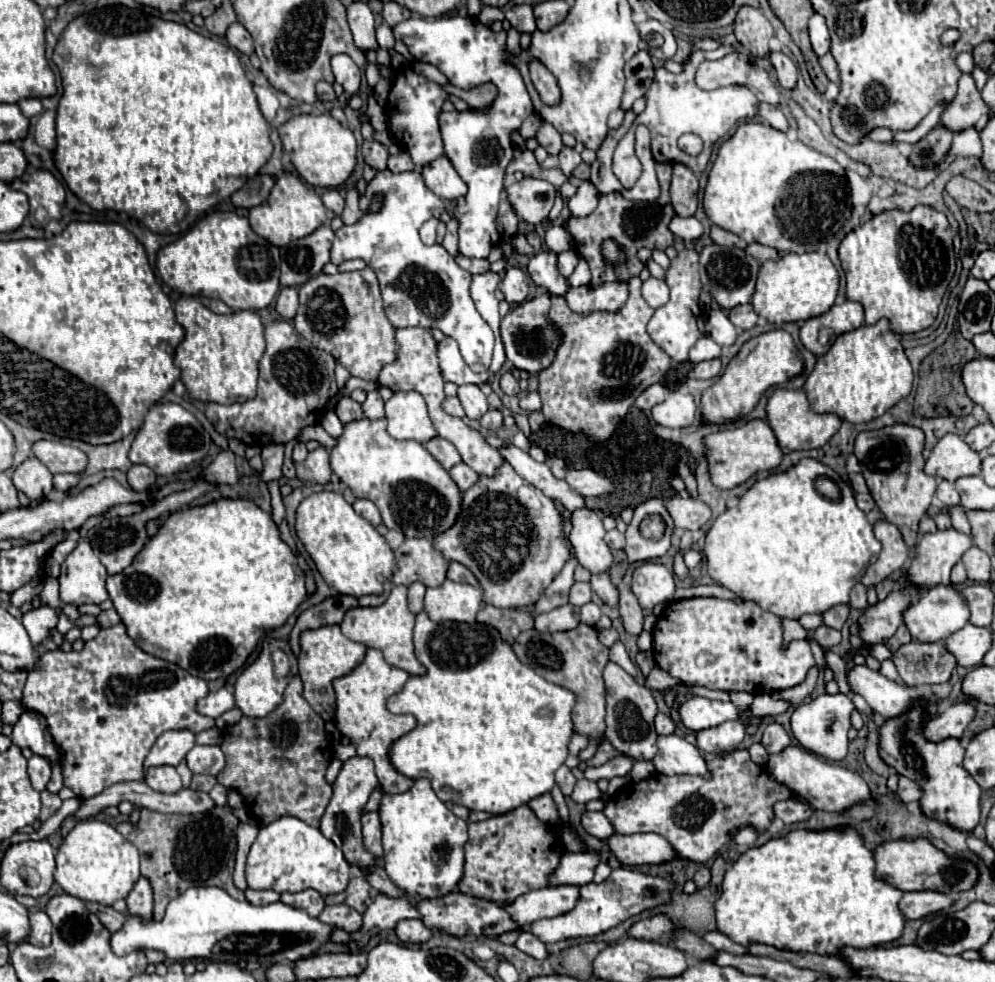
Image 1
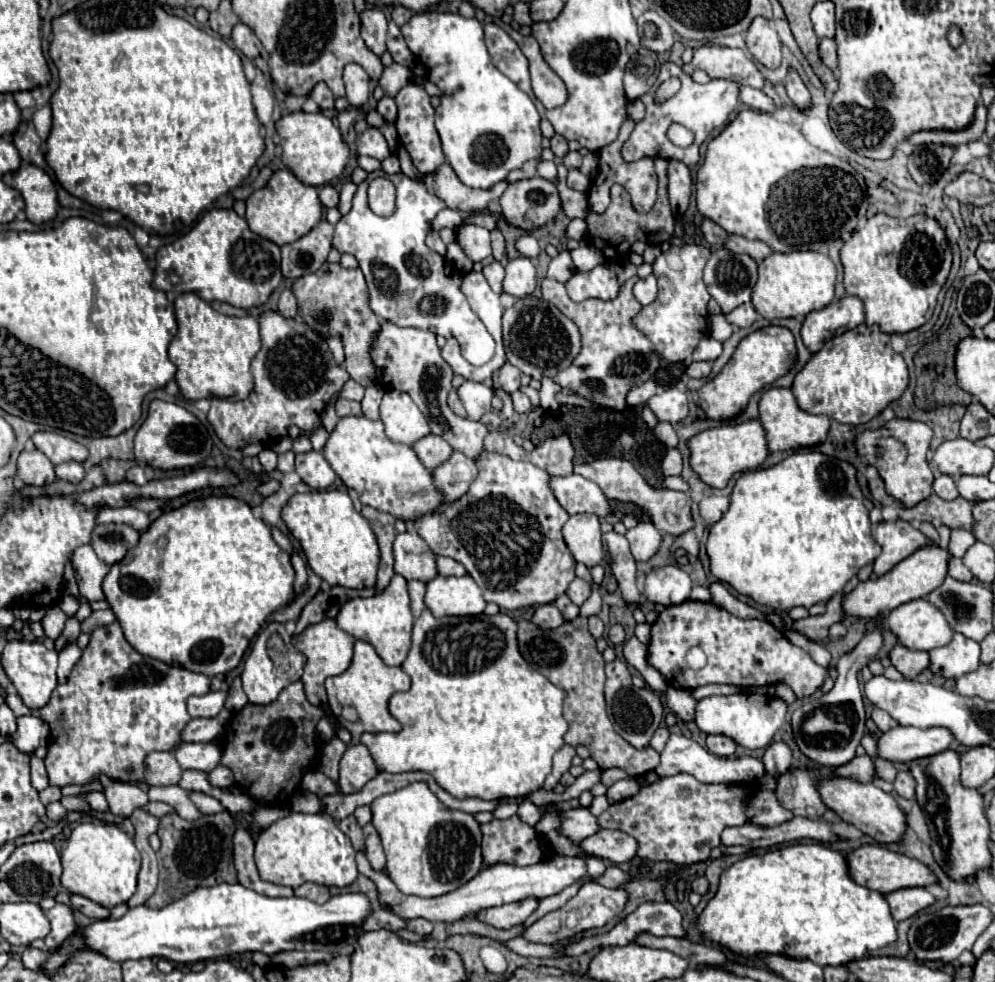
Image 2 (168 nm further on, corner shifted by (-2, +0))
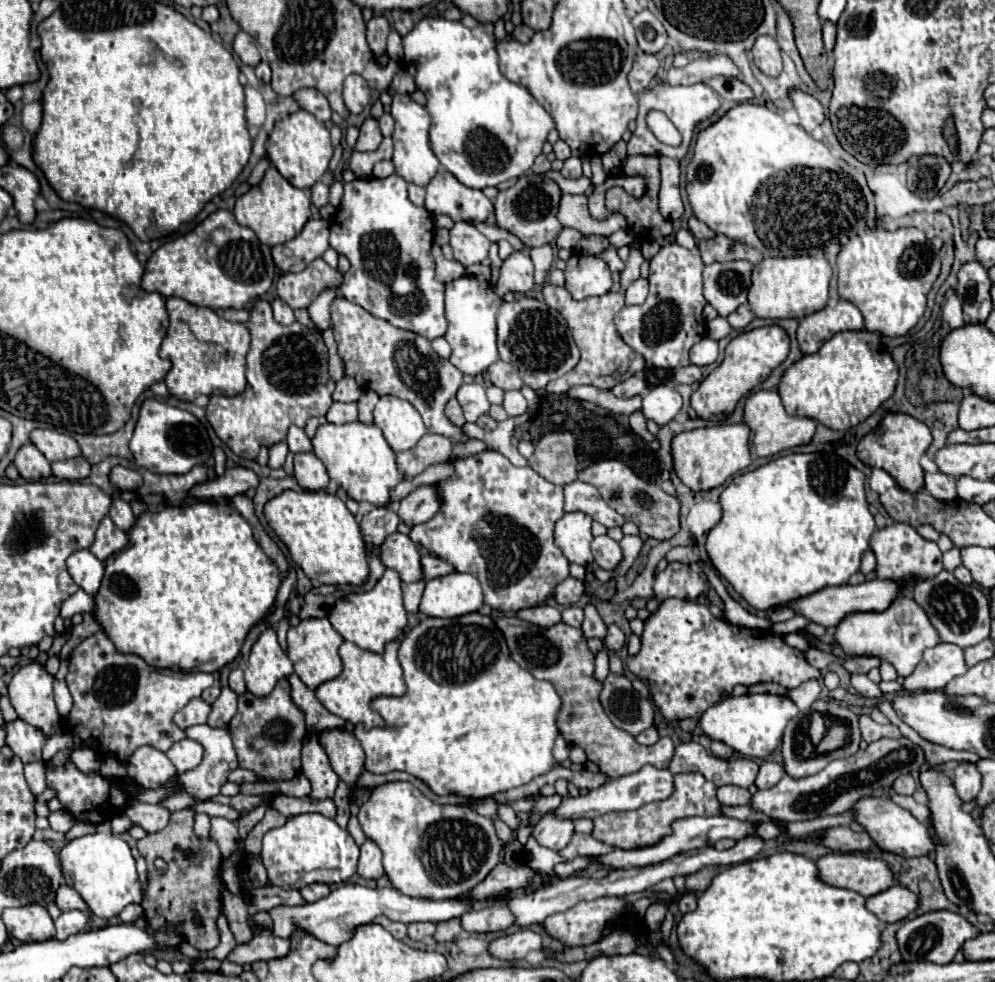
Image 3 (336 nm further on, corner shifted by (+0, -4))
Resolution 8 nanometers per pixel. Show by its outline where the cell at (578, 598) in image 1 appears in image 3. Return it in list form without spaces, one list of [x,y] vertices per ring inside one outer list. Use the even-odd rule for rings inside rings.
[[[566,578],[562,580],[562,584],[558,584],[558,588],[554,588],[554,600],[560,606],[572,606],[576,604],[584,594],[584,584],[576,578]]]

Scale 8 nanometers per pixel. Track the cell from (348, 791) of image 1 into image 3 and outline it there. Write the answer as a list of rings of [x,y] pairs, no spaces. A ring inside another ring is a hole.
[[[332,728],[320,732],[320,744],[330,758],[332,770],[348,786],[356,784],[356,778],[364,770],[364,750],[352,732],[344,728]]]

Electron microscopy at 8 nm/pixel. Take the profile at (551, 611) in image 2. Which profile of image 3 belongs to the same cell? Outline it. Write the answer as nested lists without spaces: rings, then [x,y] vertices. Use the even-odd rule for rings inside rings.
[[[550,604],[534,606],[534,608],[522,608],[516,612],[520,620],[526,620],[530,624],[538,624],[540,628],[550,628],[560,620],[560,610]]]

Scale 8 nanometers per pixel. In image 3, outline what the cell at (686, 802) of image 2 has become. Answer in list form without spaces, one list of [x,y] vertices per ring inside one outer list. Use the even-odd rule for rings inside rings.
[[[678,774],[674,778],[676,790],[670,798],[660,802],[650,802],[638,810],[632,812],[610,812],[596,816],[592,836],[604,844],[616,846],[616,848],[642,848],[652,846],[660,842],[664,836],[672,832],[670,824],[684,816],[716,816],[720,814],[720,802],[716,800],[716,786],[710,784],[702,774]]]

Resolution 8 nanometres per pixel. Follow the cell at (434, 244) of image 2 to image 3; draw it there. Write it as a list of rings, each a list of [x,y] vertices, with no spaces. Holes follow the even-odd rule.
[[[438,244],[432,246],[432,256],[436,260],[436,280],[438,282],[444,282],[446,284],[446,282],[456,280],[456,278],[460,278],[460,276],[466,274],[466,270],[464,270],[462,264],[458,264],[456,260],[446,260],[442,256],[442,250],[440,250]]]

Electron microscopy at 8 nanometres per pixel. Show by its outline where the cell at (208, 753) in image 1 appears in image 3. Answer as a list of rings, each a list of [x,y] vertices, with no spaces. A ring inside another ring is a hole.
[[[184,738],[180,742],[176,742],[168,752],[166,756],[170,758],[170,762],[176,766],[176,770],[182,774],[182,772],[188,772],[192,768],[196,768],[200,762],[202,762],[202,756],[204,756],[204,748],[190,740],[190,738]]]

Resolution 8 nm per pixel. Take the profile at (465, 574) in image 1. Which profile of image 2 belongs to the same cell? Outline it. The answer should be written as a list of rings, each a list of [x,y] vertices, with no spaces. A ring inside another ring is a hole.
[[[438,556],[436,564],[438,564],[438,574],[440,576],[464,576],[466,574],[466,568],[460,562],[456,562],[452,558],[446,558],[446,556]]]

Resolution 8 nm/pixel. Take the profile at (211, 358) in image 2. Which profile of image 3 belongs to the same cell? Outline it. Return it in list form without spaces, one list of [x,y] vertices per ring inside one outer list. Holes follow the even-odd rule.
[[[168,298],[166,310],[170,316],[168,334],[162,340],[160,356],[172,362],[164,384],[178,400],[192,402],[196,396],[242,394],[246,388],[246,354],[250,348],[250,332],[244,324],[228,322],[210,308],[194,306],[182,298]]]

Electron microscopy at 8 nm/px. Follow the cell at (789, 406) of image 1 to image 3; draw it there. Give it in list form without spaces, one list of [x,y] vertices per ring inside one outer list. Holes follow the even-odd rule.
[[[758,390],[748,396],[746,406],[744,406],[744,422],[750,426],[752,434],[752,456],[774,456],[782,450],[808,444],[816,432],[816,422],[810,418],[800,418],[800,416],[790,416],[776,390]]]

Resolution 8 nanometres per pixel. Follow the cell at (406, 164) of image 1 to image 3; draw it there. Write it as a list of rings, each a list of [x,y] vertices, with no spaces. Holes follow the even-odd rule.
[[[390,160],[378,162],[378,164],[374,166],[374,172],[372,172],[372,176],[376,176],[376,178],[386,178],[386,176],[390,176],[390,174],[394,174],[394,164],[392,164]]]

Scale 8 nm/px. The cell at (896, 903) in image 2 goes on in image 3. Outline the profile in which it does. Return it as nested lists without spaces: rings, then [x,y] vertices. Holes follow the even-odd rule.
[[[894,884],[886,892],[874,894],[866,900],[866,908],[874,912],[882,922],[904,920],[918,906],[918,898],[908,888]]]

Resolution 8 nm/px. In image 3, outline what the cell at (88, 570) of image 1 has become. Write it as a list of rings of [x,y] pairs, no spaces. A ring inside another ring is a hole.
[[[78,550],[68,560],[68,572],[74,578],[74,582],[90,596],[94,596],[100,588],[102,576],[104,576],[104,564],[90,552],[90,550]]]

